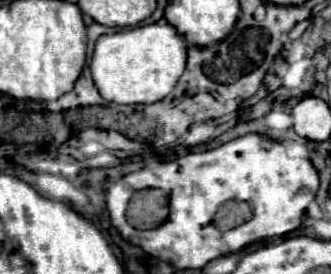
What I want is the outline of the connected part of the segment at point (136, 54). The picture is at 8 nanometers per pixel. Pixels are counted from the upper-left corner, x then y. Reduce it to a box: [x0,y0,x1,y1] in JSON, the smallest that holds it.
[91,19,187,105]

